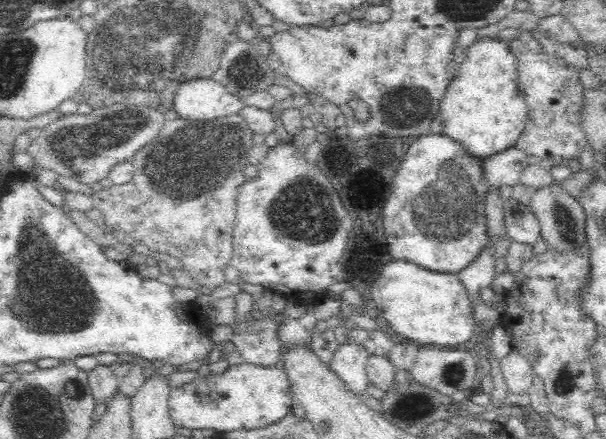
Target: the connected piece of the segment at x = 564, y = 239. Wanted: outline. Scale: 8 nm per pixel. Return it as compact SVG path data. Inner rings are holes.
M558 183L535 190L528 206L539 221L541 239L546 244L548 252L570 253L589 247L586 233L587 213L583 205Z

